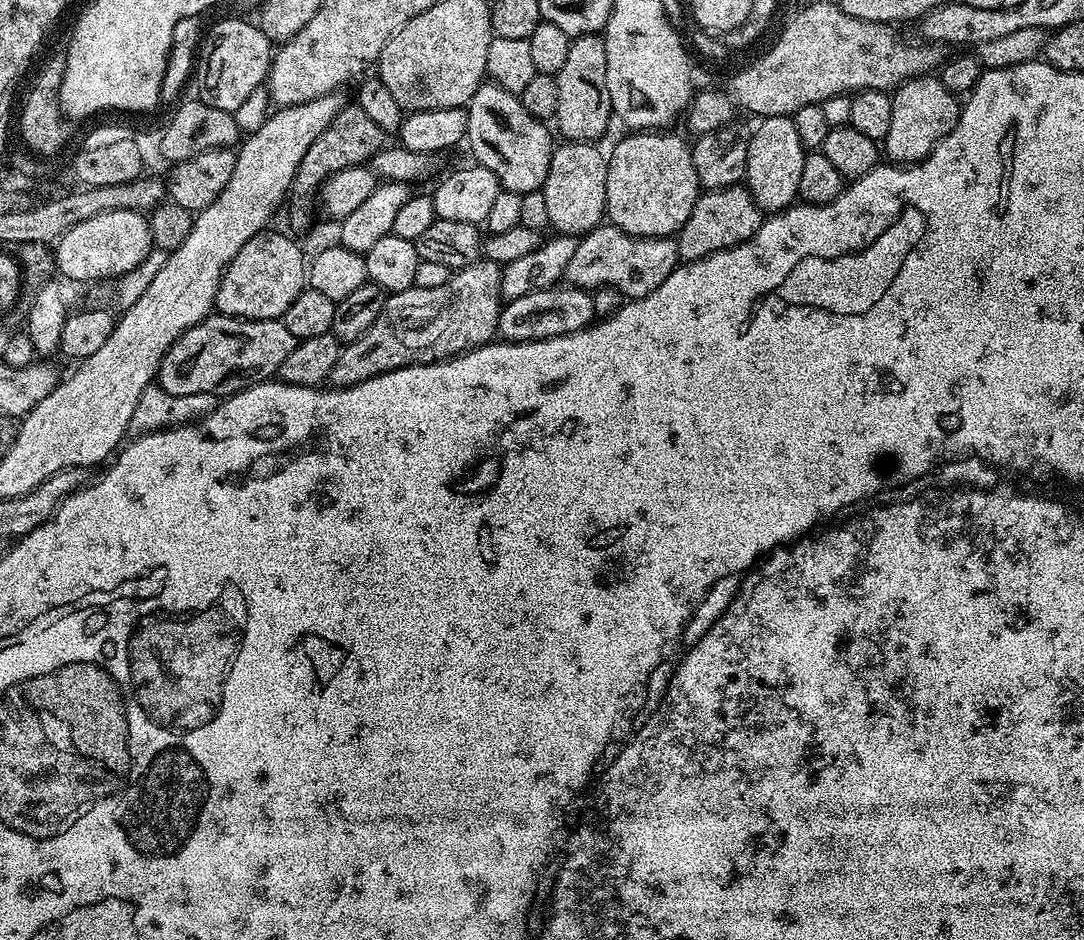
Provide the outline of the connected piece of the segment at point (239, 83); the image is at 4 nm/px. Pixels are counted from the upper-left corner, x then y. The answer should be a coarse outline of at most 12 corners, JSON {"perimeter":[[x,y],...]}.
{"perimeter":[[218,21],[198,52],[199,100],[235,113],[267,81],[273,41]]}

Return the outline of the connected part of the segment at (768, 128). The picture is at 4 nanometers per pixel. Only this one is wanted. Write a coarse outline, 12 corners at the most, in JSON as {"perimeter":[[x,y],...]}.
{"perimeter":[[791,116],[752,128],[746,187],[765,214],[797,203],[806,150]]}

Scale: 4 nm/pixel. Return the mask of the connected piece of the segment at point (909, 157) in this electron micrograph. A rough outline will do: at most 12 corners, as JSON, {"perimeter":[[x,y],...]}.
{"perimeter":[[932,74],[891,93],[882,152],[925,160],[960,117],[957,93]]}

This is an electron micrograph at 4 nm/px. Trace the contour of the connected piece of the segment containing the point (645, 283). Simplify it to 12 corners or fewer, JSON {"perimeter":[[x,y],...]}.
{"perimeter":[[601,223],[576,241],[564,280],[637,300],[681,263],[670,236]]}

